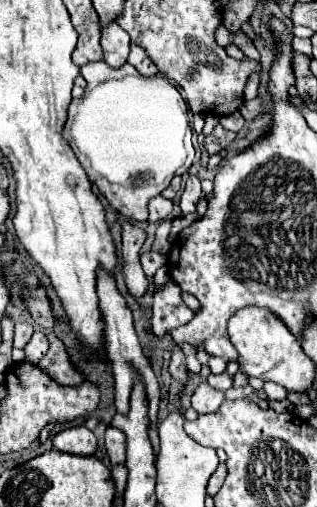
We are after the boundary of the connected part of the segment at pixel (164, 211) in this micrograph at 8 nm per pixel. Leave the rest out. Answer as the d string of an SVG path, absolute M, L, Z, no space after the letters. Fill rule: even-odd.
M156 196L156 198L152 198L150 200L150 204L148 204L148 208L150 208L150 222L162 222L162 220L166 220L168 216L170 216L170 212L172 212L172 200L168 200L168 198L164 198L164 196Z

